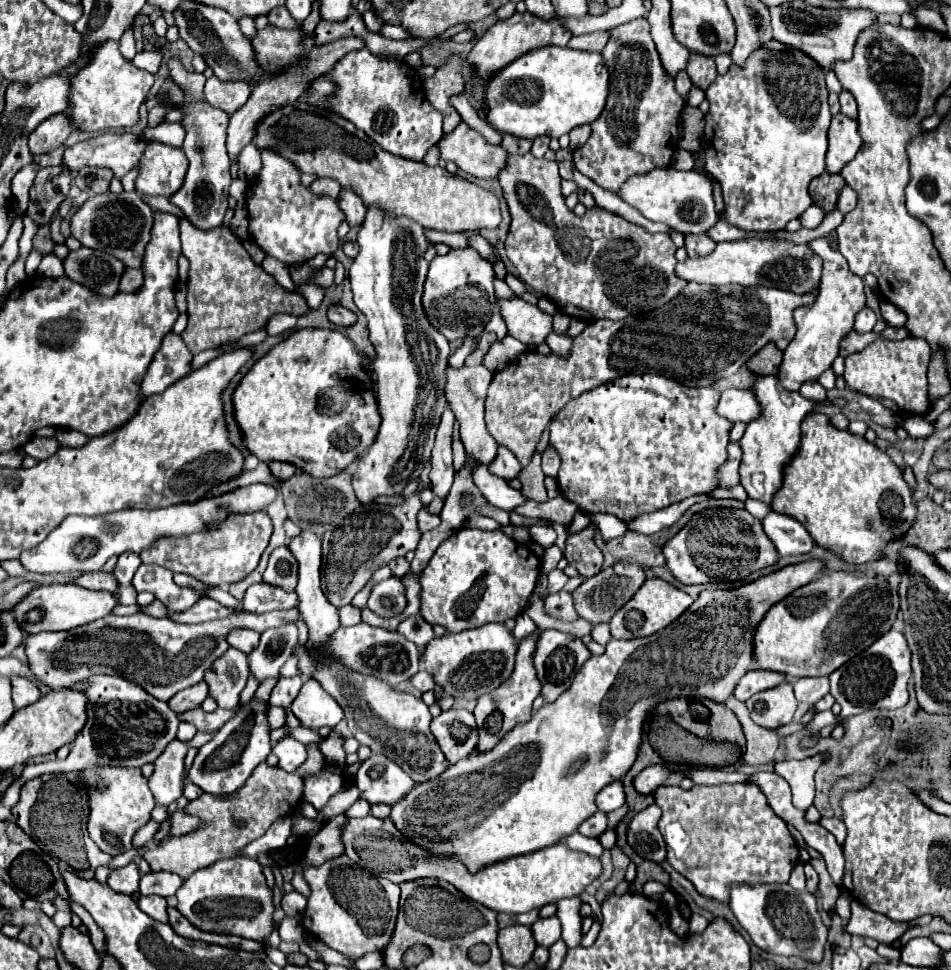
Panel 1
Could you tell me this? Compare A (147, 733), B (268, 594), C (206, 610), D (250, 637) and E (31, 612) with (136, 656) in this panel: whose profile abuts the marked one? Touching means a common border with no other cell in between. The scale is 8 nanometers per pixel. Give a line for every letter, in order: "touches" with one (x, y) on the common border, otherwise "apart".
A: touches (132, 682)
B: touches (268, 611)
C: touches (201, 622)
D: touches (239, 628)
E: touches (71, 628)

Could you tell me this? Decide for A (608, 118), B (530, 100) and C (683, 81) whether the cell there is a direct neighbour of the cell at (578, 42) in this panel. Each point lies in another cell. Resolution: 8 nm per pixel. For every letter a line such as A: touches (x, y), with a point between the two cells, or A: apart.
A: touches (607, 42)
B: touches (583, 50)
C: apart

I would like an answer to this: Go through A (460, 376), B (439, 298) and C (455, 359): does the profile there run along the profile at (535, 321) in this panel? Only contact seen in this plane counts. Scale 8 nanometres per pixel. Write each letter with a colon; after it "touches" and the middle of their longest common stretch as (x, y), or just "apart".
A: apart
B: touches (497, 305)
C: apart

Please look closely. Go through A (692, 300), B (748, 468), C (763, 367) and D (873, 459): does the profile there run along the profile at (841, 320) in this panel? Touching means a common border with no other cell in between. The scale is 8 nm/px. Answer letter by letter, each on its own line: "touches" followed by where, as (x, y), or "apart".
A: touches (795, 320)
B: touches (785, 387)
C: touches (780, 363)
D: apart

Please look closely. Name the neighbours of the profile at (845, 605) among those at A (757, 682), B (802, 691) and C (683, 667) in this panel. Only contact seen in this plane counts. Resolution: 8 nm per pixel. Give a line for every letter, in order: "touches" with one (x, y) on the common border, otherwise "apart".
A: touches (771, 671)
B: touches (810, 676)
C: touches (768, 611)

